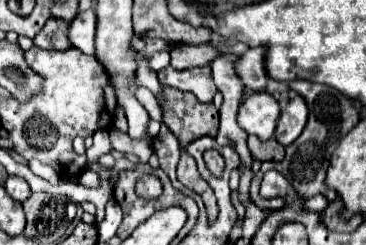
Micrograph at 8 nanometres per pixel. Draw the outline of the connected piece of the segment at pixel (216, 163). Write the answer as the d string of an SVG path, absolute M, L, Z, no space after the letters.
M208 150L208 152L204 154L204 160L206 160L208 168L210 168L216 176L220 176L220 172L222 172L222 168L224 168L224 158L222 158L216 150Z

